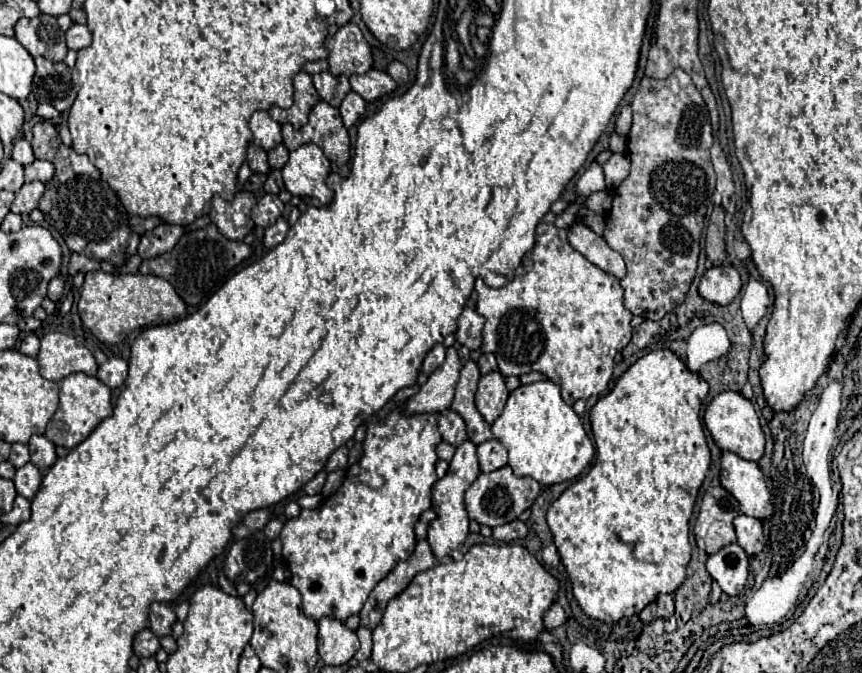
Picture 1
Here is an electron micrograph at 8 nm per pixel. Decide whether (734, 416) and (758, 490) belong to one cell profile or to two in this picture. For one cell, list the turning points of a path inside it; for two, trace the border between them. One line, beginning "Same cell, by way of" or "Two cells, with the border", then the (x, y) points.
Two cells, with the border (723, 452), (732, 451), (732, 453), (736, 453), (736, 455), (739, 455), (740, 457), (742, 457), (742, 459), (757, 462)

